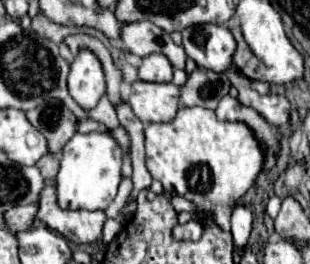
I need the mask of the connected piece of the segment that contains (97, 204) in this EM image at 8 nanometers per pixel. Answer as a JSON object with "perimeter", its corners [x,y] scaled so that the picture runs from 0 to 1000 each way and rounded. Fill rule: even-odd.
{"perimeter":[[[245,500],[194,576],[181,667],[181,765],[200,795],[335,795],[374,742],[394,682],[394,568],[348,500]]]}

